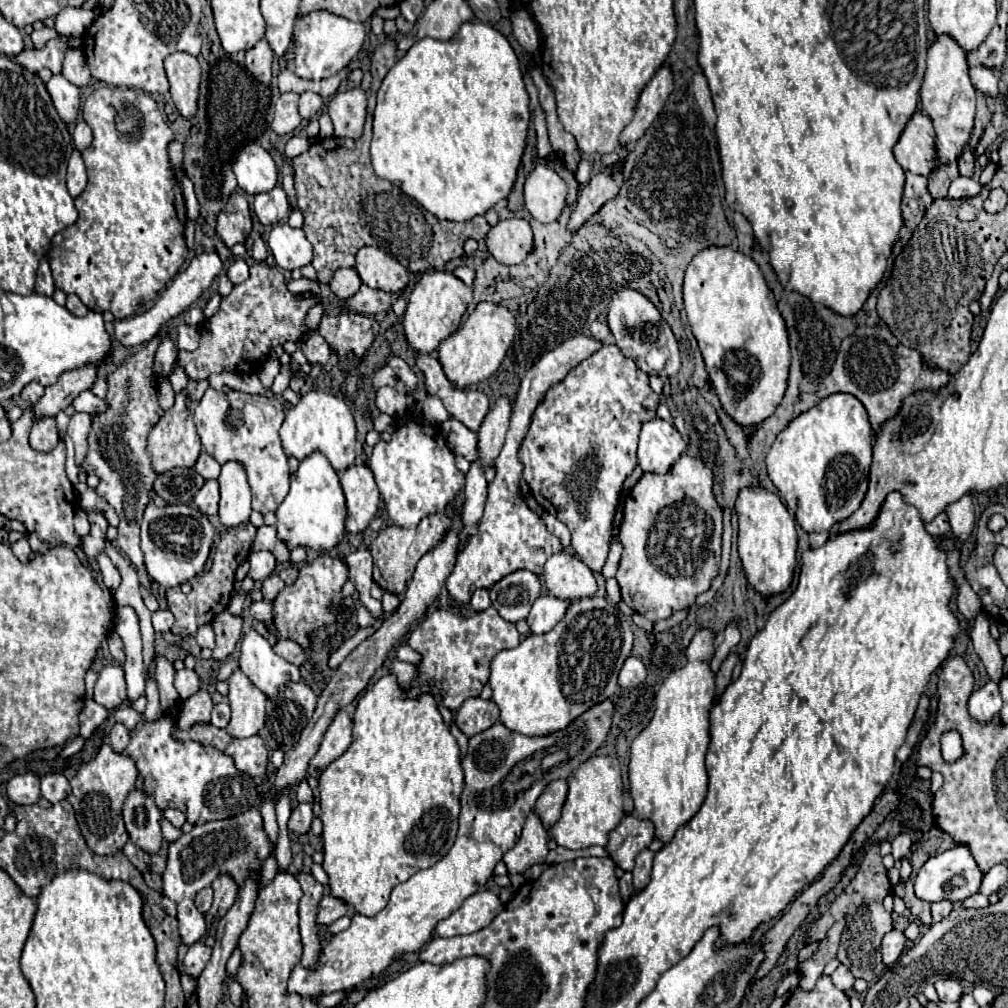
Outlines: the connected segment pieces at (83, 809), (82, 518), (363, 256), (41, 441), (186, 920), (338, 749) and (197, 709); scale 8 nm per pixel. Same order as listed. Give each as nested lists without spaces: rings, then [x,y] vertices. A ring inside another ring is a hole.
[[[103,743],[97,757],[89,763],[83,763],[77,769],[75,777],[69,781],[73,791],[67,799],[75,809],[75,817],[81,827],[81,833],[87,841],[87,847],[93,853],[109,855],[123,849],[123,845],[127,843],[129,835],[125,831],[121,807],[127,793],[135,787],[135,779],[137,779],[135,759],[125,753],[117,753],[115,749],[111,749],[109,743]]]
[[[77,511],[75,513],[75,531],[79,533],[79,537],[83,537],[83,535],[87,535],[89,533],[89,519],[87,519],[87,513],[83,513],[83,511]]]
[[[361,247],[355,257],[355,269],[361,281],[371,289],[397,293],[409,281],[407,271],[401,267],[401,263],[377,247]]]
[[[41,417],[31,429],[29,443],[35,451],[51,451],[59,443],[59,431],[53,417]]]
[[[251,809],[243,815],[205,823],[193,827],[191,833],[181,835],[175,843],[169,845],[167,869],[163,873],[163,893],[177,903],[177,921],[179,937],[183,945],[193,945],[205,935],[205,917],[195,907],[195,895],[221,873],[229,873],[237,883],[241,883],[249,871],[259,869],[263,859],[271,853],[271,843],[263,831],[261,813]],[[229,857],[229,865],[227,865]]]
[[[339,709],[331,725],[327,727],[323,741],[309,765],[313,769],[325,769],[329,763],[333,763],[337,757],[343,755],[349,743],[351,743],[351,717],[347,715],[345,709]]]
[[[205,689],[195,693],[191,699],[185,699],[183,701],[183,711],[181,711],[179,719],[177,719],[179,729],[189,731],[197,723],[209,725],[211,709],[213,709],[213,703],[211,703],[211,697],[209,697],[209,693]]]

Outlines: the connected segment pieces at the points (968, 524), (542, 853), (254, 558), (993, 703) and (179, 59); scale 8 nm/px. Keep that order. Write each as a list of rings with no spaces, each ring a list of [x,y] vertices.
[[[971,495],[961,497],[957,503],[947,505],[945,509],[947,517],[949,517],[949,525],[951,525],[951,533],[955,537],[955,541],[965,543],[971,535],[973,529],[973,505],[971,505]]]
[[[531,811],[523,825],[523,835],[513,849],[509,849],[503,857],[507,871],[521,873],[531,865],[545,863],[549,849],[547,849],[547,829],[541,823],[539,815]]]
[[[251,551],[249,555],[249,577],[253,577],[253,581],[263,581],[265,577],[269,577],[275,569],[275,555],[271,551]]]
[[[995,681],[985,683],[981,689],[973,691],[969,697],[969,715],[975,721],[991,721],[1001,711],[1001,693]]]
[[[171,53],[165,59],[165,71],[169,79],[169,93],[177,107],[177,111],[189,119],[197,113],[197,97],[199,97],[199,79],[201,65],[189,53]]]

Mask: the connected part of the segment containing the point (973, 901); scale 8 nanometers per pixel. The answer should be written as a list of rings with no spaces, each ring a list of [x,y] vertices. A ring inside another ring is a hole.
[[[975,893],[975,895],[971,895],[969,899],[965,899],[963,905],[965,905],[965,907],[971,907],[971,909],[985,909],[985,907],[991,905],[991,903],[989,903],[989,899],[987,899],[985,895]]]

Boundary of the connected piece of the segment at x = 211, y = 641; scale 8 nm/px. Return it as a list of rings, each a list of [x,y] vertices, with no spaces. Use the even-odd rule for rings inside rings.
[[[203,625],[203,627],[197,631],[195,639],[197,639],[197,643],[199,643],[201,647],[209,647],[209,649],[215,647],[215,633],[213,633],[211,625]]]

